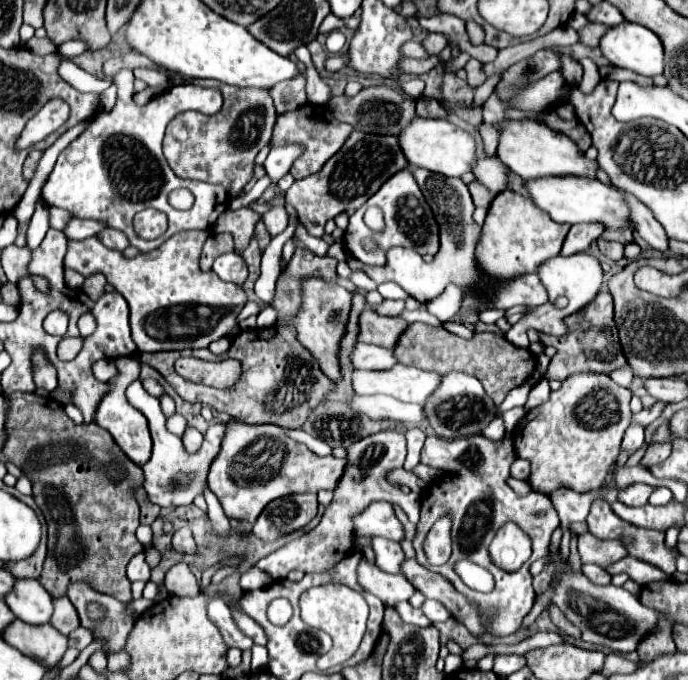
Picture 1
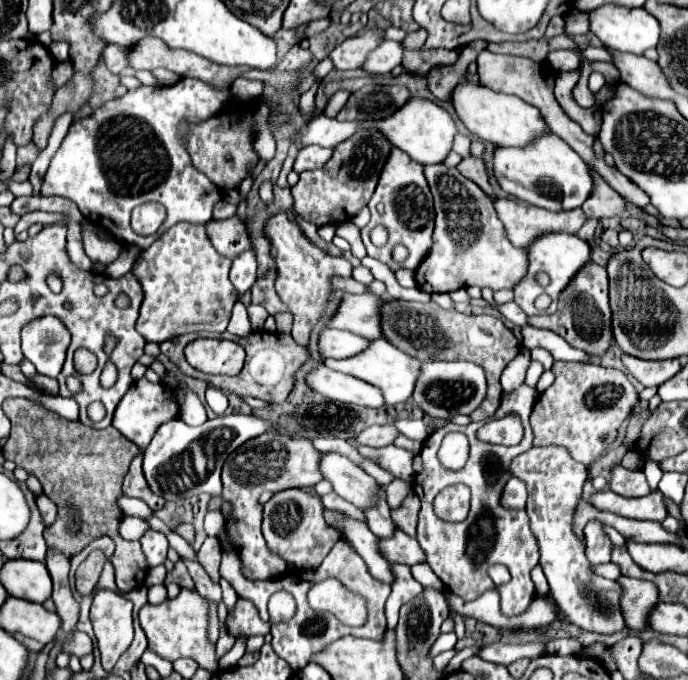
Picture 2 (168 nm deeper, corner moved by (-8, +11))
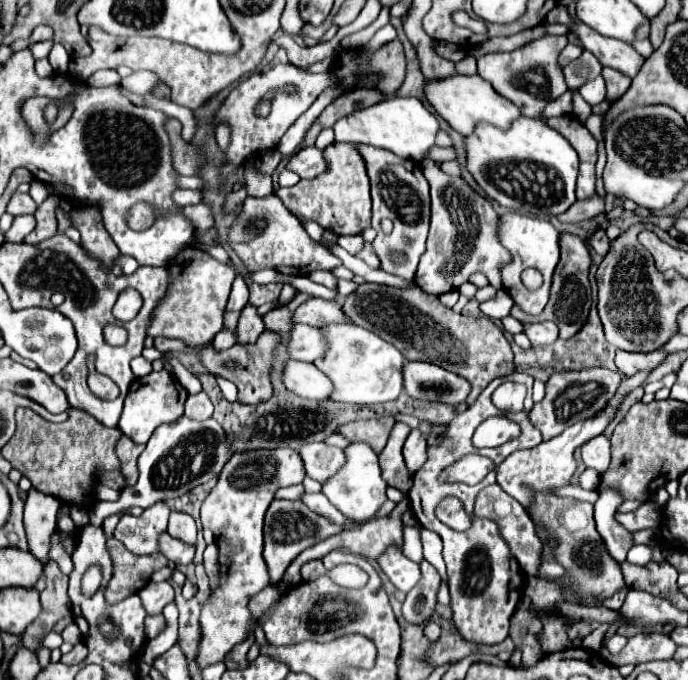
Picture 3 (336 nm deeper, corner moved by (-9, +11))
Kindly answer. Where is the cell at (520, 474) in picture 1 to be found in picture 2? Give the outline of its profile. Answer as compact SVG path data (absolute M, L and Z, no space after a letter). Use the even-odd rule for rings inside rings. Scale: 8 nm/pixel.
M543 446L531 448L525 454L519 454L511 462L511 476L523 480L527 484L527 516L531 520L531 532L539 544L539 564L543 574L549 580L551 596L559 604L559 608L567 614L569 622L579 628L613 634L625 628L625 620L621 616L621 586L613 580L599 578L591 572L591 564L585 556L583 542L571 530L573 512L577 500L581 498L583 482L587 480L587 468L581 462L571 460L561 446Z

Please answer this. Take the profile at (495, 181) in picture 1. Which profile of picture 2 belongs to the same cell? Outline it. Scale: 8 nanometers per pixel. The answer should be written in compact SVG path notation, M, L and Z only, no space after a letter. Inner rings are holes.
M457 134L453 138L453 150L457 154L461 154L461 156L467 156L469 154L469 144L471 144L471 140L467 136L463 136L463 134Z

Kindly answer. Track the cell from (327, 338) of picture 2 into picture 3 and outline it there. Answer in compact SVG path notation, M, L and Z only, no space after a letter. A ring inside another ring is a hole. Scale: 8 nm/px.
M294 324L292 338L288 342L288 350L294 360L314 362L326 354L326 348L328 348L328 340L320 328Z

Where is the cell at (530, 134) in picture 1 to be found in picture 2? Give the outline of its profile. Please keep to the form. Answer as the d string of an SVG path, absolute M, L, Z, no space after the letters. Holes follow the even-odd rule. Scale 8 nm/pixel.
M469 80L455 86L451 104L465 128L483 142L491 142L497 146L525 146L529 144L529 140L541 136L543 132L549 132L547 124L541 120L541 112L537 112L537 108L533 108L531 104L519 100L517 96L493 92Z

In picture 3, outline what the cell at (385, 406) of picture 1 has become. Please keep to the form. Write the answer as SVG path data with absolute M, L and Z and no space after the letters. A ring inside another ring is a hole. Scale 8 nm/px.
M290 360L284 370L284 384L294 394L312 400L330 400L330 392L334 392L328 376L312 362Z

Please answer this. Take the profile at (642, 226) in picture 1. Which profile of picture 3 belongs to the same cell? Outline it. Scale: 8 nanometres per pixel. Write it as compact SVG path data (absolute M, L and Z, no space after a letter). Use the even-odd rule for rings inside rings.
M546 36L540 40L534 40L526 44L524 48L518 48L514 52L494 52L478 58L478 74L494 86L494 90L518 104L522 116L528 118L542 118L544 106L548 100L558 98L568 90L564 82L564 72L558 66L558 54L568 44L566 36Z

